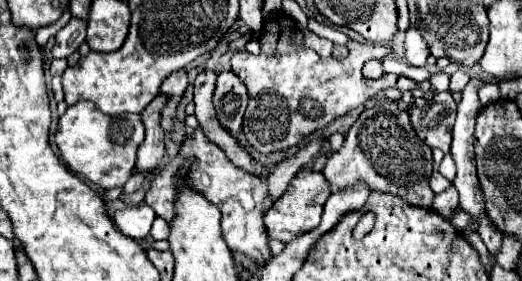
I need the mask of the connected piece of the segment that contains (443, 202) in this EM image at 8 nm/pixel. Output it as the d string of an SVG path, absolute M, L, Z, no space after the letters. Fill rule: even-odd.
M448 187L446 191L438 193L432 201L432 211L440 217L450 217L452 211L458 207L458 193L454 187Z

